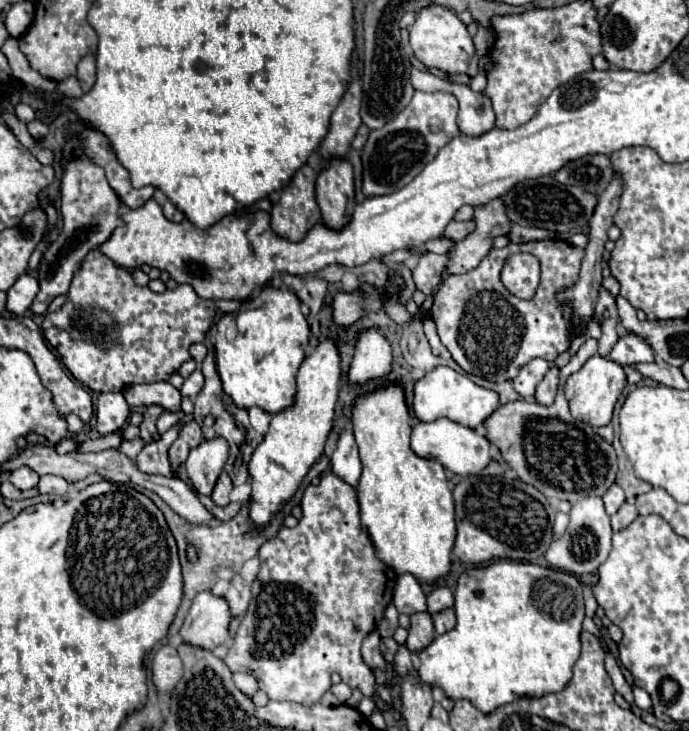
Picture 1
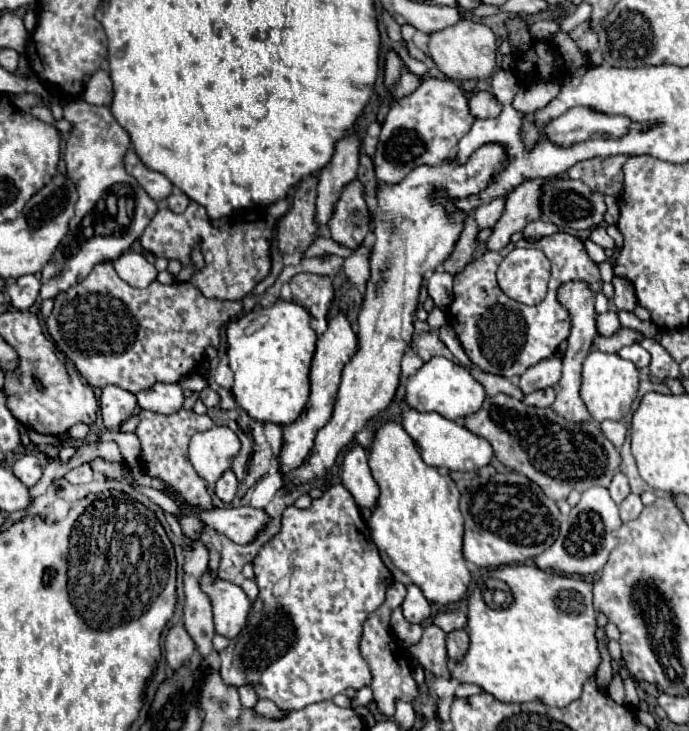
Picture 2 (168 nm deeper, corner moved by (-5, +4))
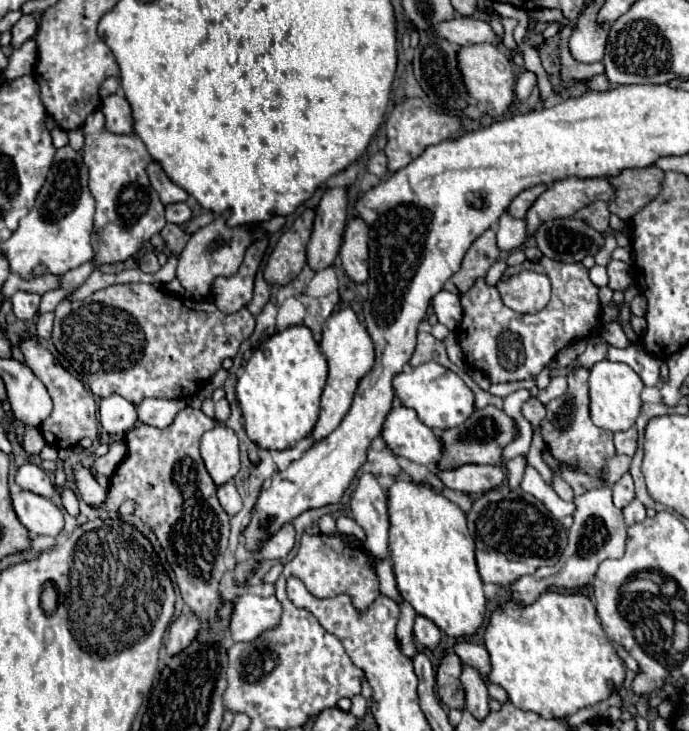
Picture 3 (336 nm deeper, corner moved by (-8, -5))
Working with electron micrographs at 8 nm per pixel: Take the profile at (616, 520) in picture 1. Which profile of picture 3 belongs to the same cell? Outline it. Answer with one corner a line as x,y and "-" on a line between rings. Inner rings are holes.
634,499
628,507
624,507
624,519
626,525
634,525
634,523
638,523
638,521
644,521
644,519
646,519
646,509
644,509
644,505
642,505
638,499

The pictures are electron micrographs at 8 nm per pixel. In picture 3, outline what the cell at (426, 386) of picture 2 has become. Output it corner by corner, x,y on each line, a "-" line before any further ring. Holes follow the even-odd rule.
434,361
398,373
392,379
392,387
400,403
414,409
418,413
418,419
430,429
450,429
462,425
474,411
474,393
456,373

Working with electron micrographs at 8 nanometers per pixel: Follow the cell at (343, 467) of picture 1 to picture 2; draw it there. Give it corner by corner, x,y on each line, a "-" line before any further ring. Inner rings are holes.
353,444
345,452
345,458
341,464
341,480
343,480
343,486
353,494
355,502
361,508
375,506
375,498
379,496
379,488
375,486
375,480
371,478
365,448

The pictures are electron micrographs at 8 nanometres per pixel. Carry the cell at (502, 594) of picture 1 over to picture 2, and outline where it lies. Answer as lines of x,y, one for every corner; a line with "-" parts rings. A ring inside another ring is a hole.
507,564
501,568
493,568
489,570
485,576
481,576
467,600
467,632
469,632
469,648
463,654
461,660
457,662
449,662
451,668
451,678
459,680
463,684
477,684
481,686
487,694
495,696
499,702
533,702
533,700
541,700
547,706
567,706
573,700
579,698
581,694
581,686
583,682
597,670
601,658
599,658
599,650
597,650
597,640
595,640
595,626
597,626
597,612
593,608
591,602
591,584
583,582
583,580
575,580
563,574
553,574
553,572
545,572
537,566
529,566
529,564

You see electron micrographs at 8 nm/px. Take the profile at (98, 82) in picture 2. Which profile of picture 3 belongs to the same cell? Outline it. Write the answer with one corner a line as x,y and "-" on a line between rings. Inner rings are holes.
116,93
102,99
100,111
106,117
106,131
114,135
134,135
134,117
124,95

